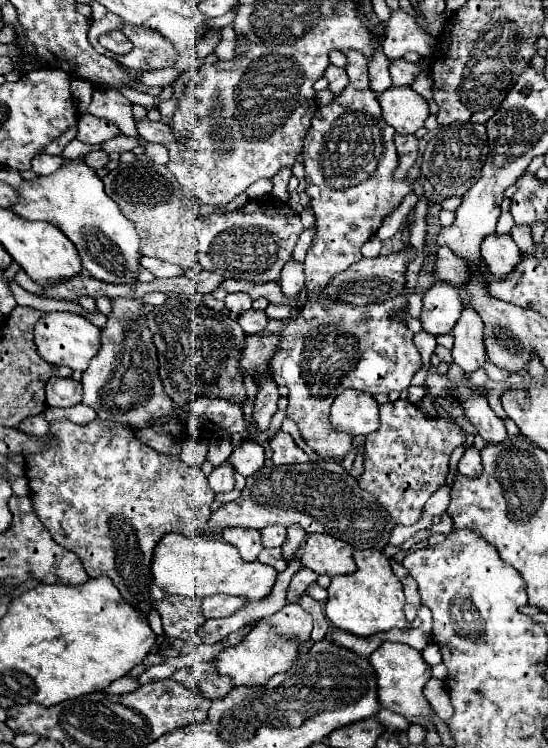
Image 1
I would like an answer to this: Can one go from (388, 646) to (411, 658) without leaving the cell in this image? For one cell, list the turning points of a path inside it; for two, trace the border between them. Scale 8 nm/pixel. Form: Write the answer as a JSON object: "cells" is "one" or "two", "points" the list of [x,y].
{"cells":"one","points":[[400,650]]}

